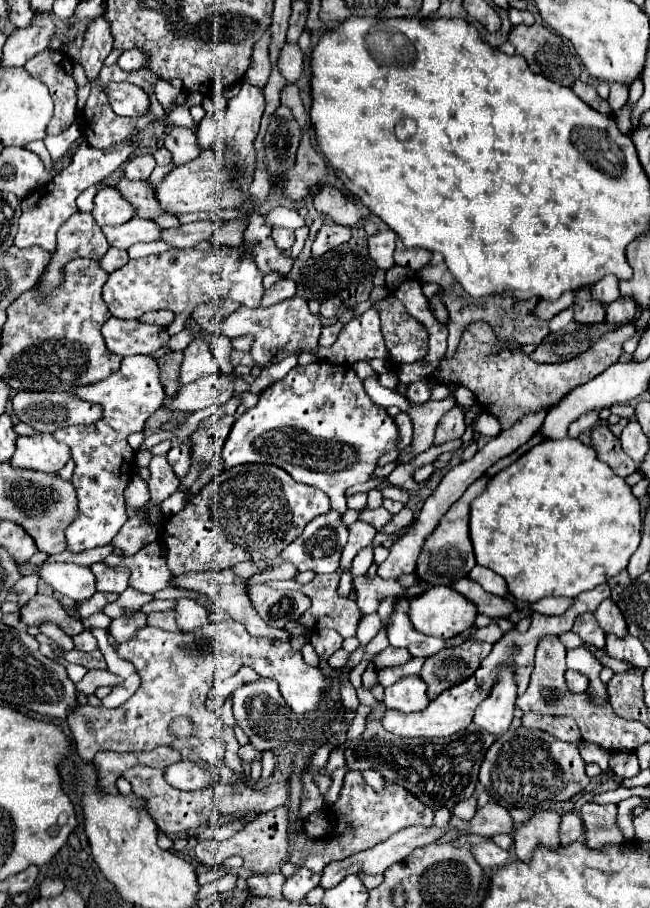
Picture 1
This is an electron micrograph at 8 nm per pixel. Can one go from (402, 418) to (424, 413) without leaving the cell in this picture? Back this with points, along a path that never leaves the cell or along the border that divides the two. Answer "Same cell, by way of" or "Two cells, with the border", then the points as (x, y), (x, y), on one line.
Two cells, with the border (399, 451), (403, 451), (406, 447), (410, 446), (412, 435), (414, 435), (414, 425), (412, 425), (407, 412)

